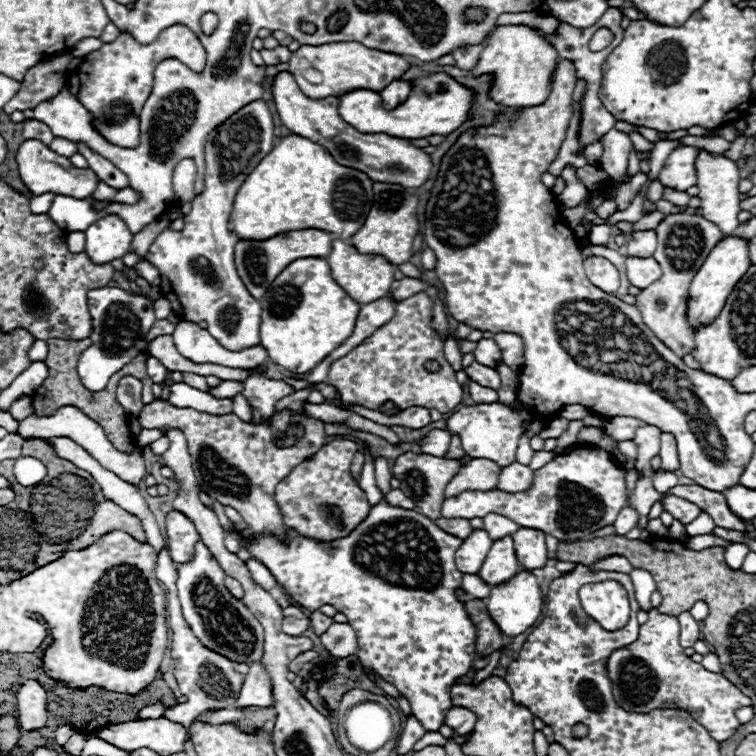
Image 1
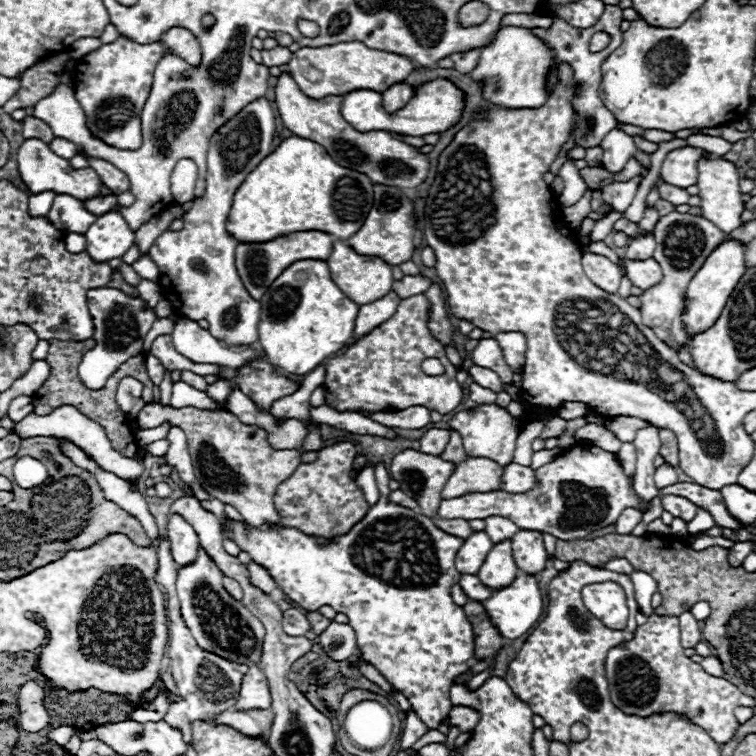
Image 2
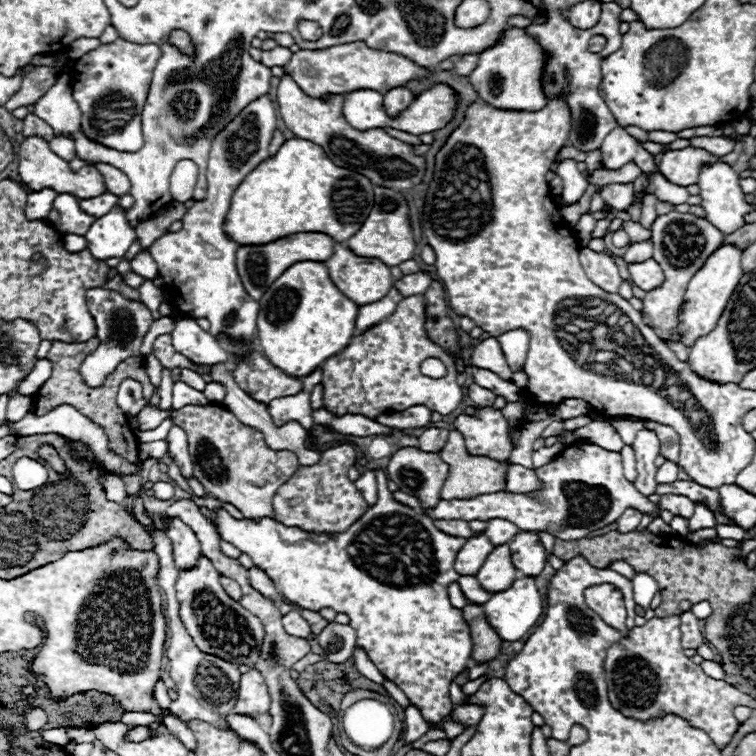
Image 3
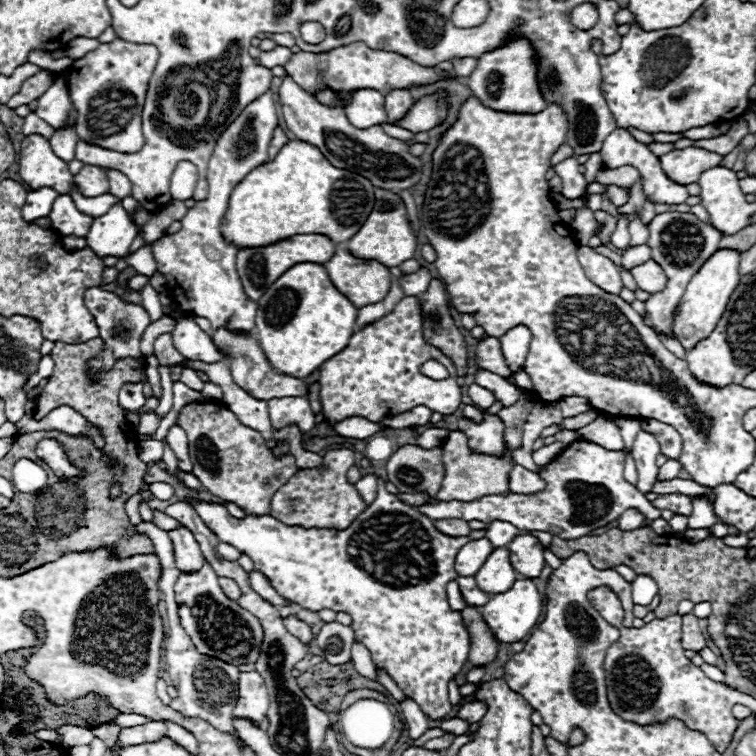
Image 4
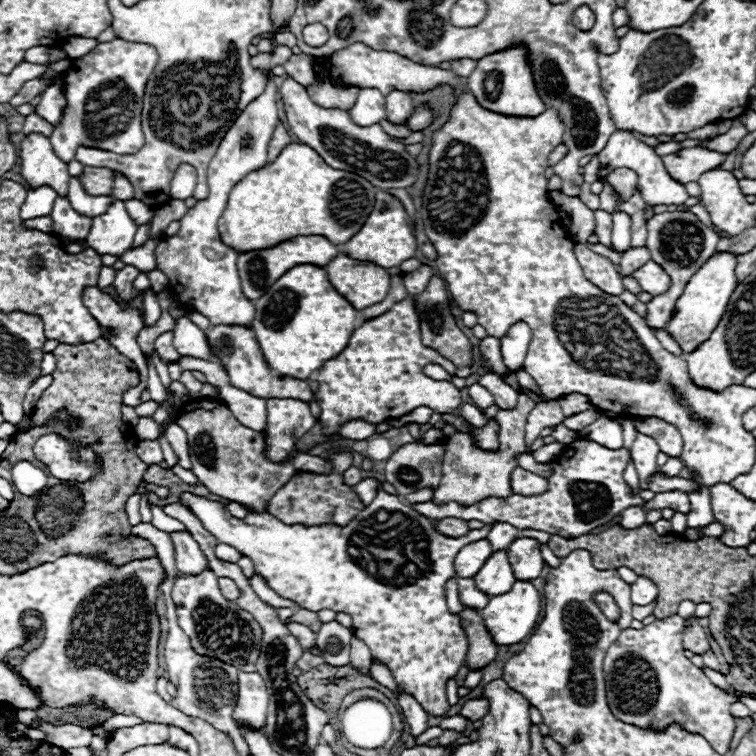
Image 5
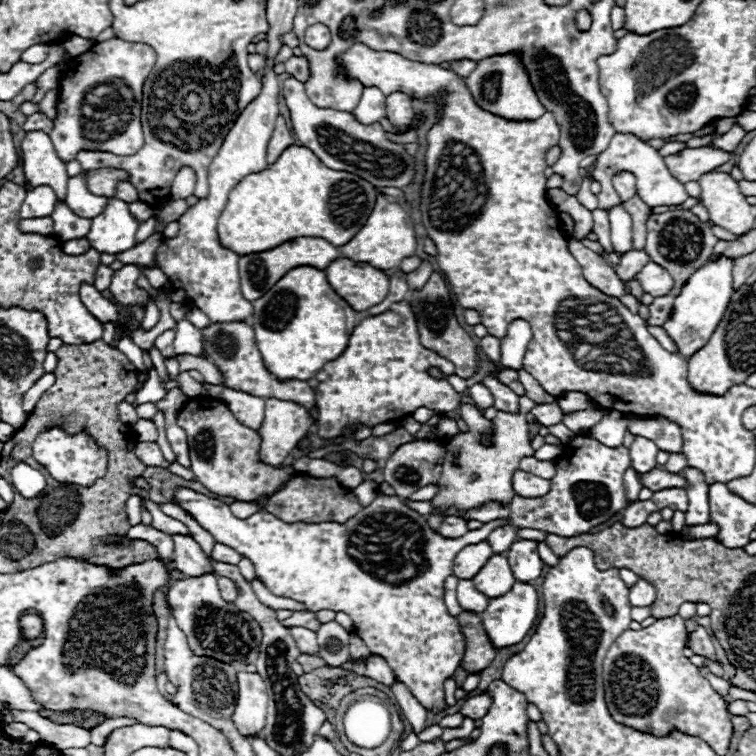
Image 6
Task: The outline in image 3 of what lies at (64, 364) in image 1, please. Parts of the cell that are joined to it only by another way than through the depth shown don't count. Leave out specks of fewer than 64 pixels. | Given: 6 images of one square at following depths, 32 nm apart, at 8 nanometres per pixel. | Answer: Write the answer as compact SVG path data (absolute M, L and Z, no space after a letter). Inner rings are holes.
M92 338L92 340L86 340L86 342L74 342L74 344L68 344L68 342L60 342L60 340L54 340L52 342L52 348L48 352L48 358L52 360L52 376L44 382L44 386L38 390L38 398L34 400L34 414L36 416L44 416L48 414L50 410L54 410L56 406L62 406L62 404L70 404L74 406L78 412L82 412L86 418L90 418L92 422L96 422L98 426L104 428L106 436L108 436L109 448L122 458L134 463L139 467L139 471L133 475L126 475L122 477L124 483L133 483L133 489L140 491L142 487L142 466L143 462L138 457L138 440L126 420L126 414L120 410L120 406L116 404L116 394L118 394L118 386L122 384L122 380L104 380L102 386L98 388L90 388L84 380L82 380L82 374L80 374L80 366L84 362L84 358L94 352L98 348L100 340L98 338Z

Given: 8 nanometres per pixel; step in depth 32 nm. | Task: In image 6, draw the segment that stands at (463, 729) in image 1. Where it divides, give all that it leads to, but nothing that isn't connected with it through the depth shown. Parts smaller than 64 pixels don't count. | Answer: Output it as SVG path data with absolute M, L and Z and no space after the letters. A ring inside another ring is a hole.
M482 692L482 694L476 694L476 696L468 698L468 700L464 702L460 714L478 720L478 718L482 718L482 716L488 712L490 704L492 704L492 698L490 698L486 692Z

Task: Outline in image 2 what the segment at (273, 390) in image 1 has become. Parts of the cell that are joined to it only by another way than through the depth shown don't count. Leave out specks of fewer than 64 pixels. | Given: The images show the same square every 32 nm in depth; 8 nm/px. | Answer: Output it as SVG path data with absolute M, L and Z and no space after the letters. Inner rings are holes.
M254 360L240 366L234 380L240 390L264 410L270 410L270 402L294 394L300 388L296 380L286 378L266 360Z

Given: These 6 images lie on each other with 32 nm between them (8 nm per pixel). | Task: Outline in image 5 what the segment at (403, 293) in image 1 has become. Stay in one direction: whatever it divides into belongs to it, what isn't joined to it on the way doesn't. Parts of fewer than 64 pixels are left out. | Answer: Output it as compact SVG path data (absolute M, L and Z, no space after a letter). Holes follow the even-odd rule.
M422 264L416 272L410 272L404 276L404 282L406 282L406 288L410 294L418 294L426 288L428 280L432 278L432 268L428 264Z

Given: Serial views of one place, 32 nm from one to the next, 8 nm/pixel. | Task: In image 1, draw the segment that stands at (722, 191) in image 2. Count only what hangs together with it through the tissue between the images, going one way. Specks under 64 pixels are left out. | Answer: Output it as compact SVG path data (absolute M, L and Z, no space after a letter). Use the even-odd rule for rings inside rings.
M700 150L700 156L698 156L698 162L696 162L696 172L698 172L698 198L702 200L700 208L702 208L702 216L710 222L714 222L724 236L730 236L738 226L738 214L740 214L740 192L738 192L738 180L740 180L740 174L738 174L738 166L736 162L732 162L730 158L718 154L710 154L706 150Z

